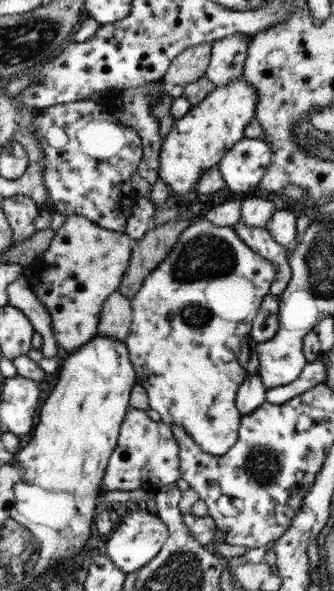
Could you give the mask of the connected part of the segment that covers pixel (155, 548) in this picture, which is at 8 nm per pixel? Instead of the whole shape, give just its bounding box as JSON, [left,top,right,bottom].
[106,506,168,574]

